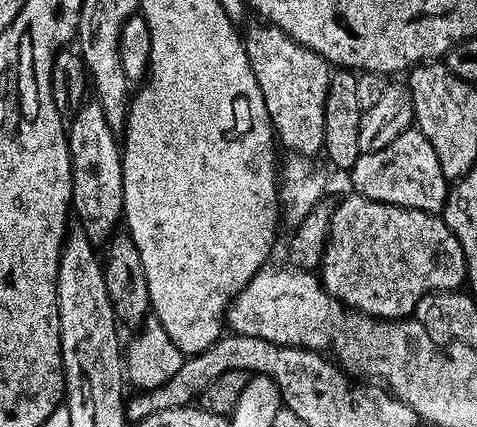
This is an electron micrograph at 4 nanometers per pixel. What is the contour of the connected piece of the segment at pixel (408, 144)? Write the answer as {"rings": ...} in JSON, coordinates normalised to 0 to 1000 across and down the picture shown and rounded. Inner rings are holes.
{"rings":[[[857,304],[834,314],[818,342],[801,342],[801,351],[757,356],[751,379],[734,398],[738,431],[753,457],[832,478],[839,487],[866,487],[887,496],[922,501],[931,494],[931,475],[939,471],[941,424],[927,407],[927,389],[918,379],[918,361],[910,361],[910,342],[878,304]]]}

